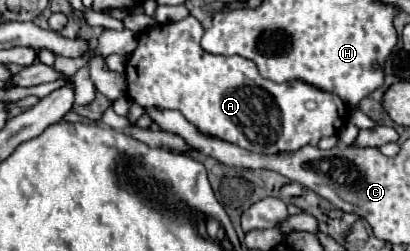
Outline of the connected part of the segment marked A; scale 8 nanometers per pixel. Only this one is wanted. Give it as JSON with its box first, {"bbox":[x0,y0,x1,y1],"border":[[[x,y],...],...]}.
{"bbox":[126,17,348,155],"border":[[[186,17],[182,21],[156,25],[138,37],[138,47],[126,59],[126,97],[154,109],[176,109],[180,111],[200,133],[208,137],[216,137],[228,143],[234,143],[246,151],[274,155],[274,153],[292,153],[304,145],[316,145],[322,137],[338,135],[346,125],[348,107],[338,99],[338,95],[330,95],[326,91],[318,91],[306,83],[274,83],[264,79],[254,63],[234,57],[210,55],[202,51],[202,25],[194,17]]]}

